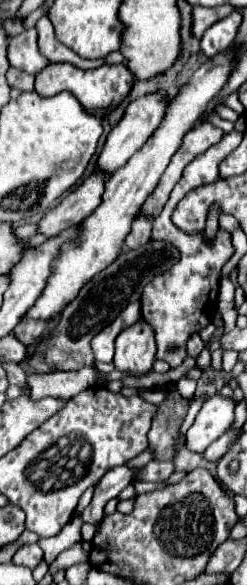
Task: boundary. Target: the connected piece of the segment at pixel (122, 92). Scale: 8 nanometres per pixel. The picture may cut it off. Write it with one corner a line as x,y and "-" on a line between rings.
49,64
37,74
35,90
47,98
67,90
79,100
79,104
83,106
83,110
87,114
101,118
101,116
107,116
109,112
113,112
129,96
131,88
133,88
133,80
135,78
131,76
131,72
125,64
103,64
95,70
79,70
73,64

